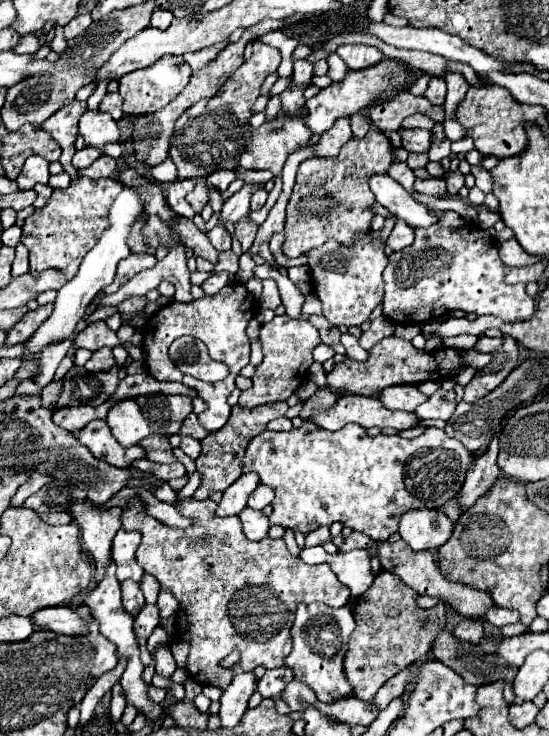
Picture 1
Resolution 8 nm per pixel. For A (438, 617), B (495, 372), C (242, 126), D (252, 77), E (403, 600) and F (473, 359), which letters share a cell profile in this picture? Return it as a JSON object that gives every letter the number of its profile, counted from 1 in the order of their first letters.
{"A":1,"B":2,"C":3,"D":3,"E":1,"F":4}

